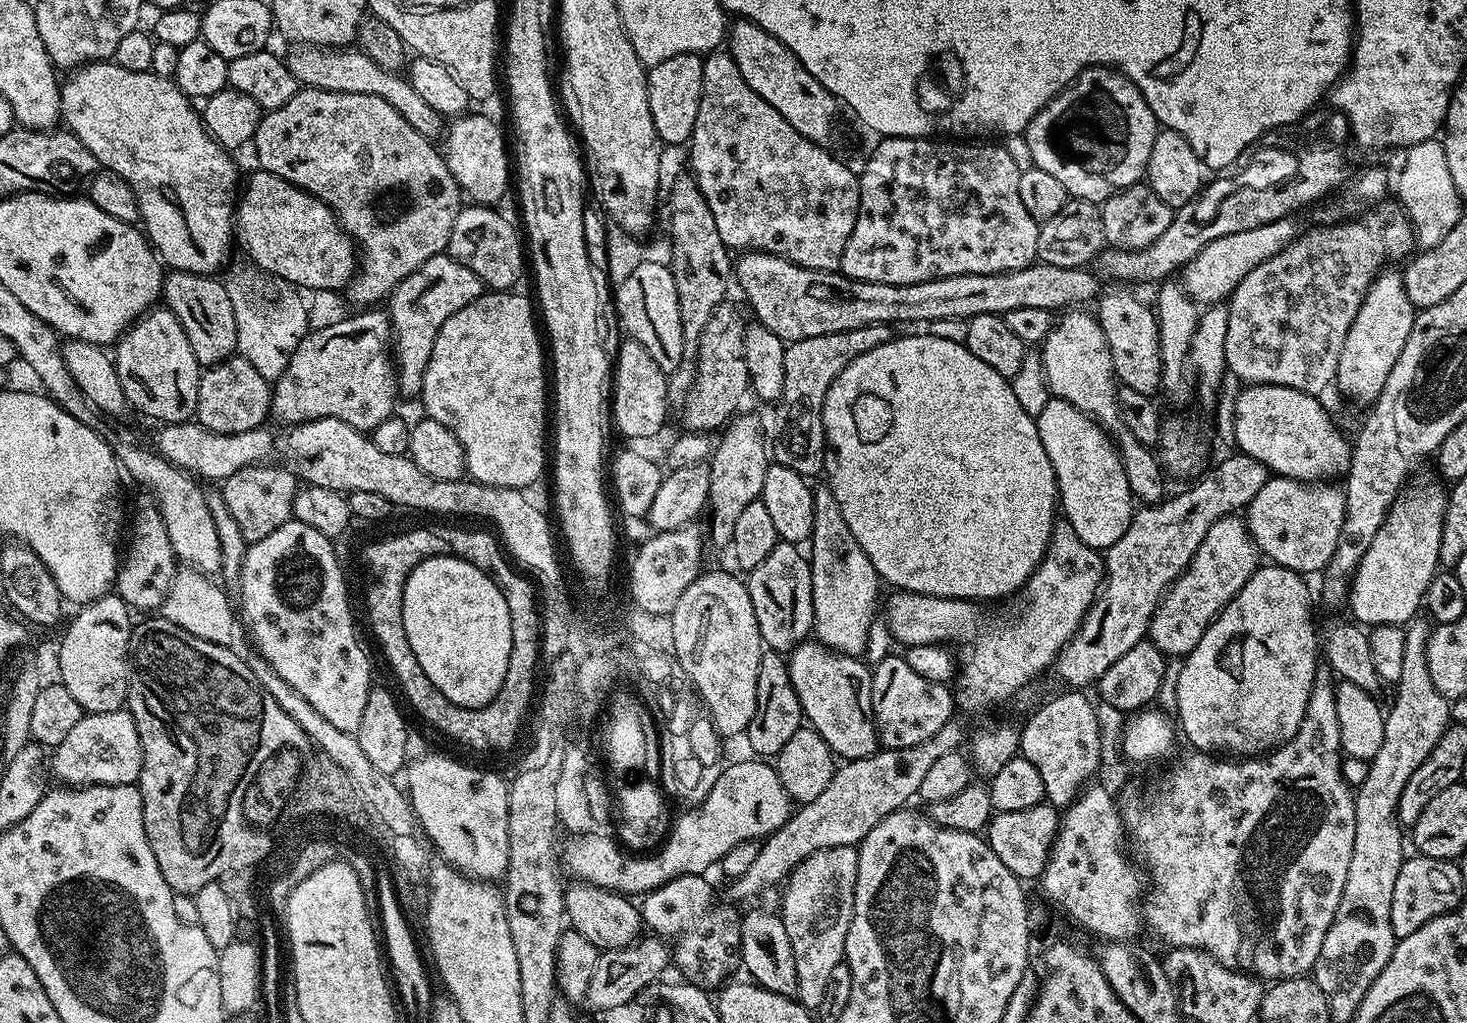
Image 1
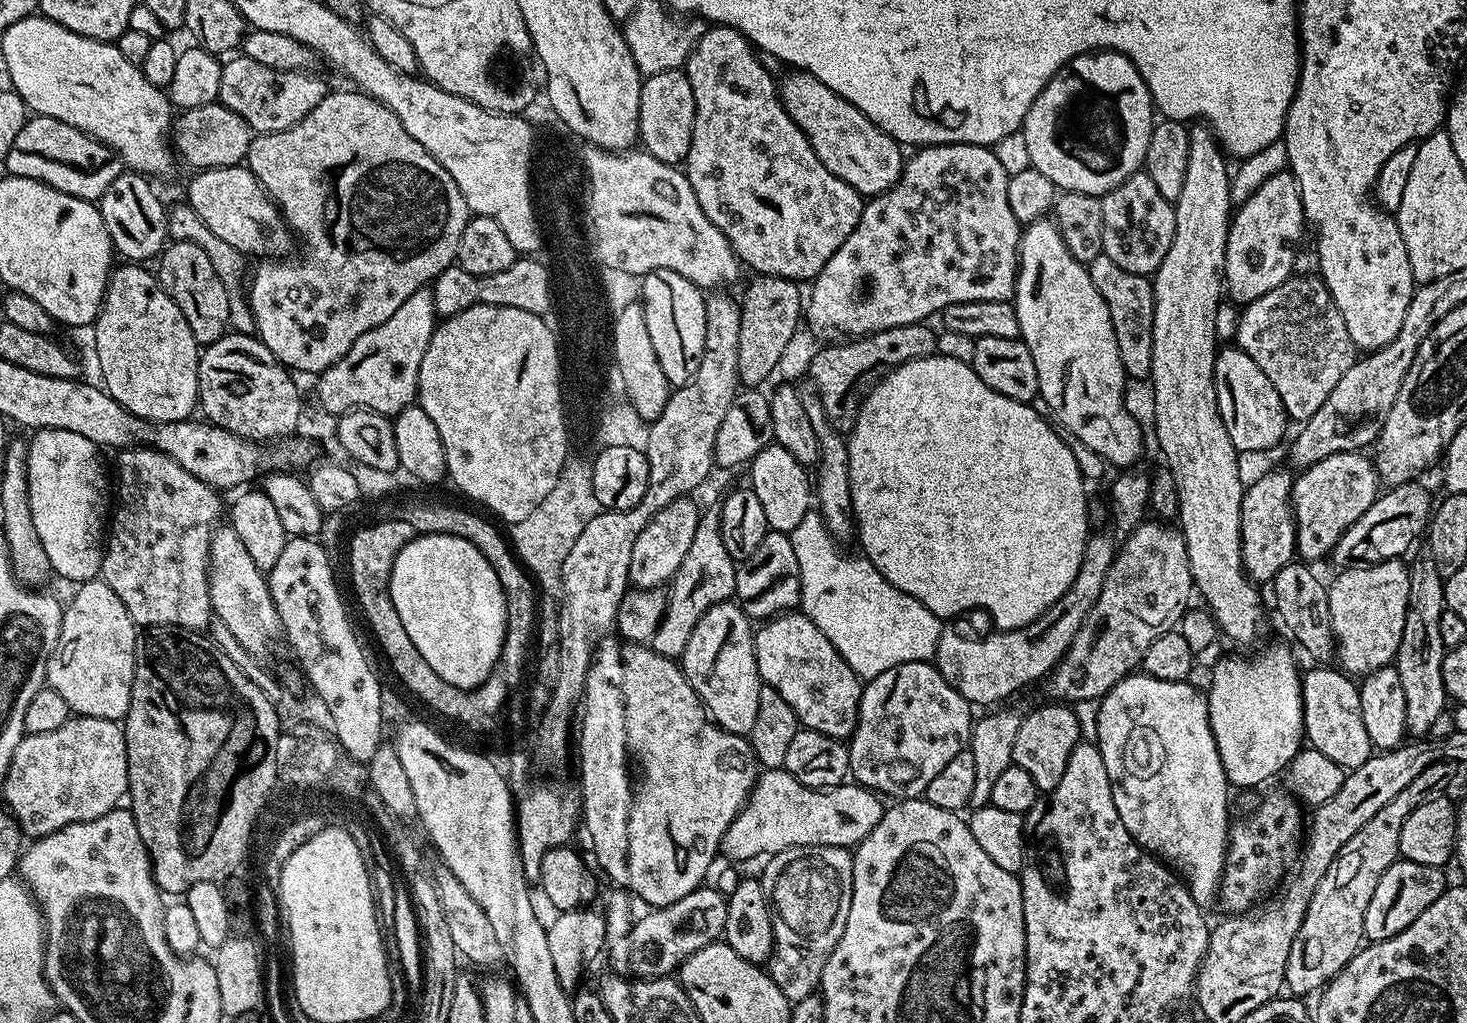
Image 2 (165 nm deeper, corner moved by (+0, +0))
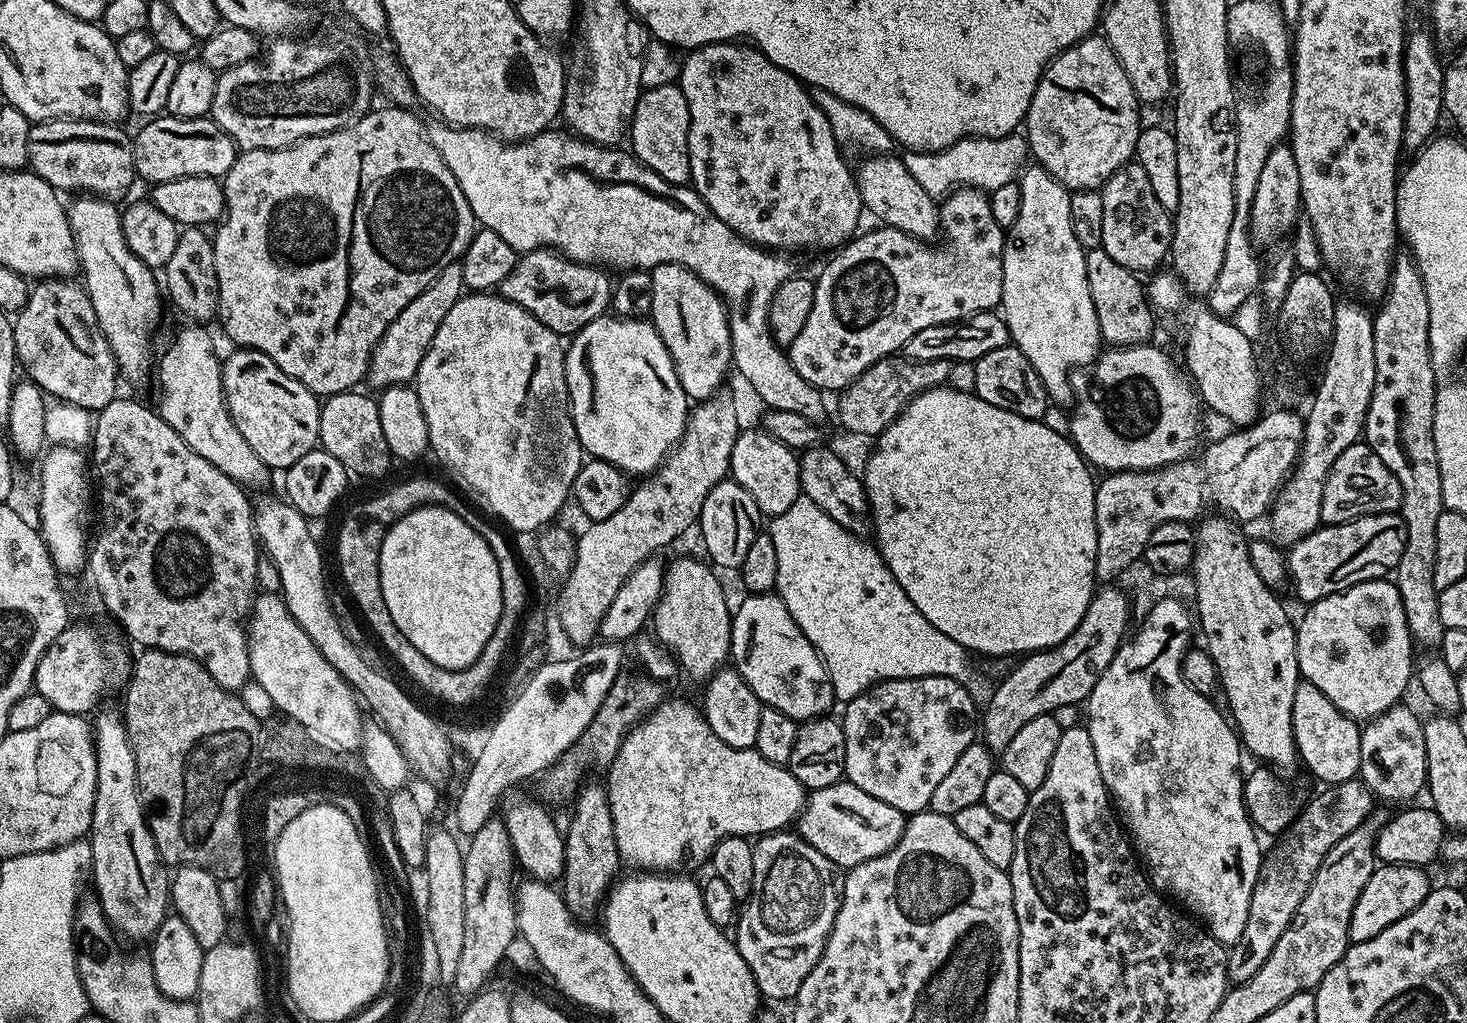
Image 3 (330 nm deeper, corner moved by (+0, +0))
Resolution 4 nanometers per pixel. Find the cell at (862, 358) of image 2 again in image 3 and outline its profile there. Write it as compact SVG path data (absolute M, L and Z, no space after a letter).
M893 354L874 362L853 384L839 393L839 427L845 432L857 432L873 438L879 436L896 421L896 415L916 393L947 385L952 365L950 360L910 360L903 354Z

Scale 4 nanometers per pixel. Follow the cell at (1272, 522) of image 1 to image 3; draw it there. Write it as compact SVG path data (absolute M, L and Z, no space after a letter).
M1357 442L1342 450L1342 454L1338 454L1332 463L1322 494L1320 523L1344 524L1347 520L1357 520L1360 516L1377 516L1383 512L1399 513L1401 502L1402 486L1398 486L1398 478L1386 470L1386 462L1374 454L1369 444Z

